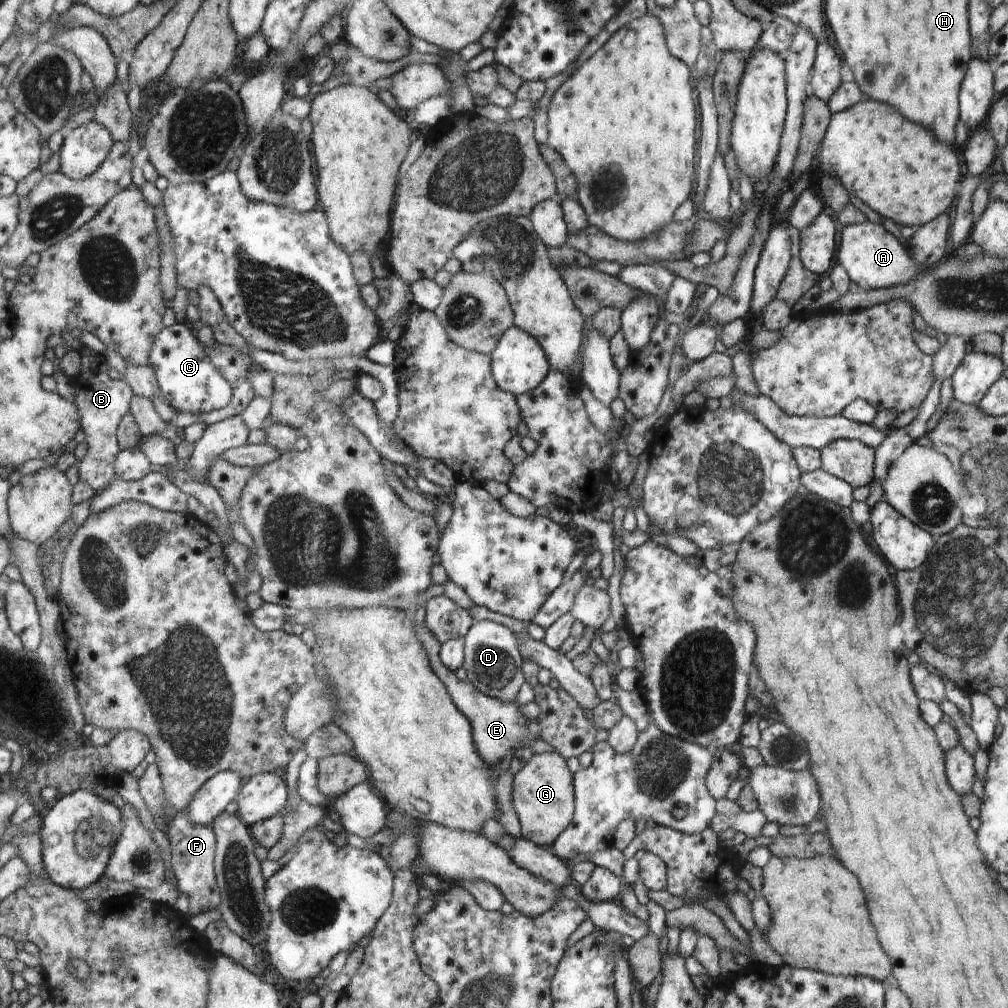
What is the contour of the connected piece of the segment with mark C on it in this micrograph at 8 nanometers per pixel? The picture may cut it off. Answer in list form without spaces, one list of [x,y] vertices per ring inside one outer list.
[[[176,322],[171,327],[164,328],[152,350],[151,365],[158,375],[163,396],[176,412],[206,414],[232,404],[235,396],[232,383],[228,382],[226,376],[212,362],[196,332],[184,323]]]

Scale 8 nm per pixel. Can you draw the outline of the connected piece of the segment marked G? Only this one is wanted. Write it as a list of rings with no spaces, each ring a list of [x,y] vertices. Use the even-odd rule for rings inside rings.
[[[557,752],[534,753],[513,778],[512,804],[524,839],[536,846],[553,844],[568,828],[575,812],[572,774],[568,770],[567,760]]]

